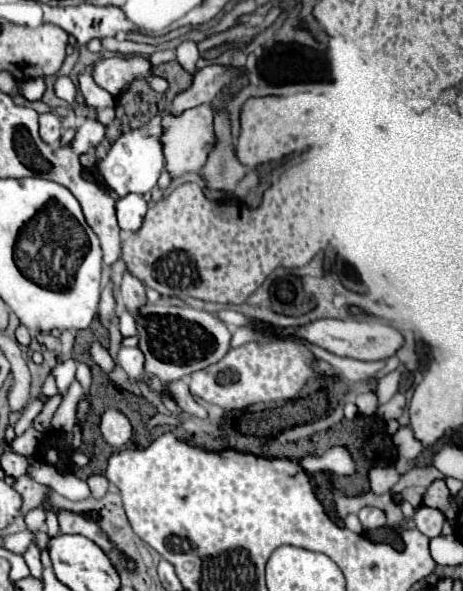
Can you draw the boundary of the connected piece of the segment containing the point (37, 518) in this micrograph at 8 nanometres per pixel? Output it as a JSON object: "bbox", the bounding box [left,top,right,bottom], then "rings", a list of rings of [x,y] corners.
{"bbox":[25,508,45,532],"rings":[[[33,508],[25,514],[25,522],[27,522],[27,528],[31,532],[37,532],[39,526],[45,522],[45,508]]]}

